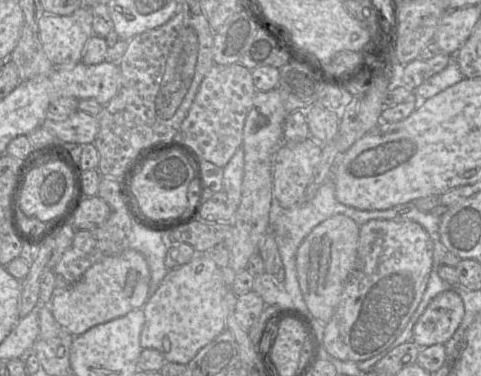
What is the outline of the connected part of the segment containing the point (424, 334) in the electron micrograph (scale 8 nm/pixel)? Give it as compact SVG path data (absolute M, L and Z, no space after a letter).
M455 290L439 293L414 325L413 341L421 348L445 344L459 328L464 314L464 302Z

